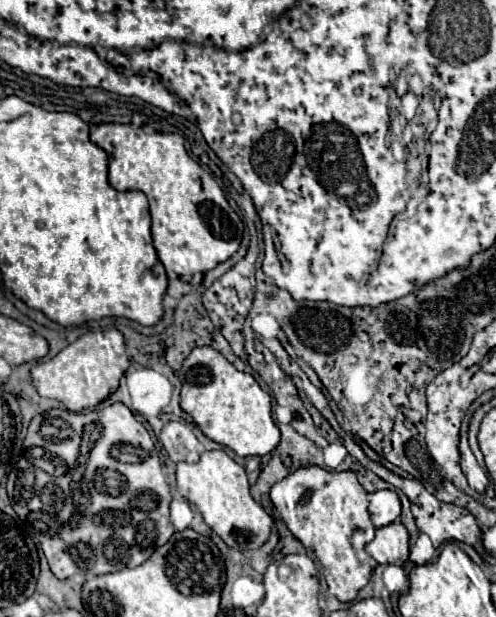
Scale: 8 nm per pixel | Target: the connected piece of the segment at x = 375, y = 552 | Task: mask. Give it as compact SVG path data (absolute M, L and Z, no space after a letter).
M397 520L375 532L375 540L365 546L365 550L379 564L403 566L409 558L409 534L407 528Z

